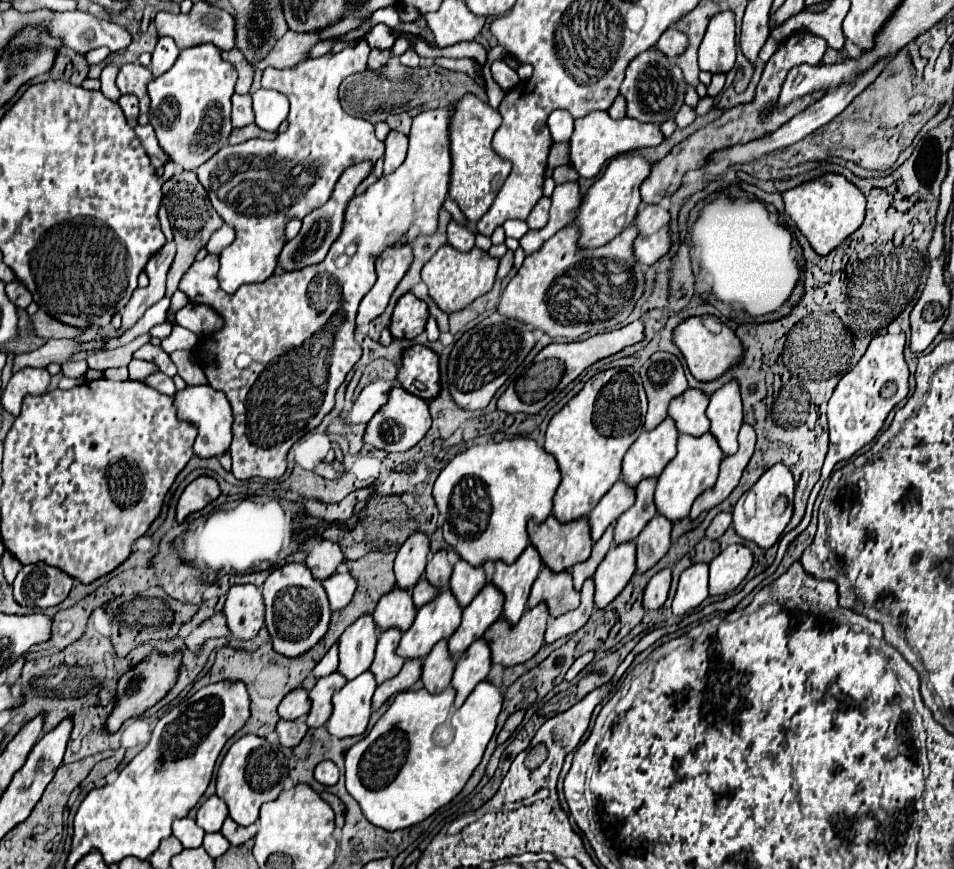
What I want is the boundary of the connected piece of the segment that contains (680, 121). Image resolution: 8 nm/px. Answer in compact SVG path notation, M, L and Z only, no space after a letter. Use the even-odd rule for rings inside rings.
M683 106L683 108L677 112L677 116L675 116L675 122L677 122L679 128L689 126L693 120L695 120L695 110L691 110L689 106Z

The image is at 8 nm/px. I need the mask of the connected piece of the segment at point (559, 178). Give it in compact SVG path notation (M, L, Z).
M570 164L555 168L552 177L557 185L579 179L578 173Z

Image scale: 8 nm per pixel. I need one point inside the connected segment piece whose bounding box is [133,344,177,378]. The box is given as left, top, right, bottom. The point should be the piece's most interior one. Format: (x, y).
(151, 353)

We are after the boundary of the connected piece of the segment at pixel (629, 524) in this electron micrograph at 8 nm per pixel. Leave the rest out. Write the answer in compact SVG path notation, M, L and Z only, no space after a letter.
M649 478L641 480L641 484L635 488L635 504L615 524L615 540L613 540L615 546L637 540L641 530L655 516L655 506L653 506L655 484L657 482Z

